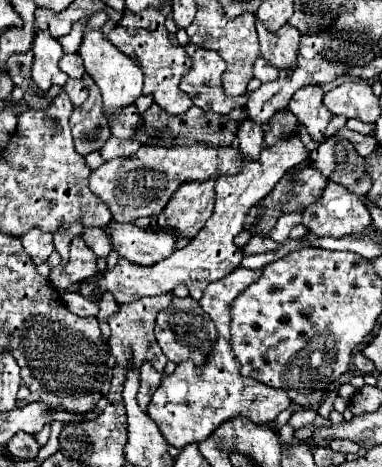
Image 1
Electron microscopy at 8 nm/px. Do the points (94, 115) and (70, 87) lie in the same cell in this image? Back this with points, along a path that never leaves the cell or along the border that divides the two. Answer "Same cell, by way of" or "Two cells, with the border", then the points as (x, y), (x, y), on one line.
Two cells, with the border (75, 107), (81, 106), (86, 101), (86, 98), (88, 98), (89, 90), (82, 79)

